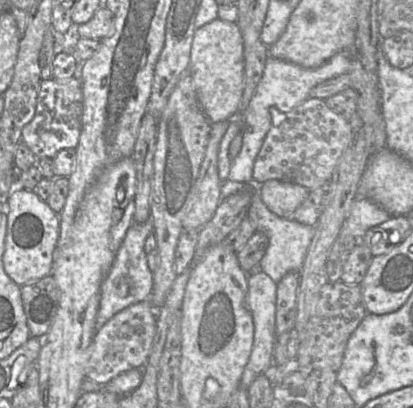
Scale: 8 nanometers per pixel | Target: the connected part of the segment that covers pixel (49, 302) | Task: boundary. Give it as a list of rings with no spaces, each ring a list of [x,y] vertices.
[[[52,275],[21,286],[21,298],[31,337],[47,334],[54,321],[60,291]]]

